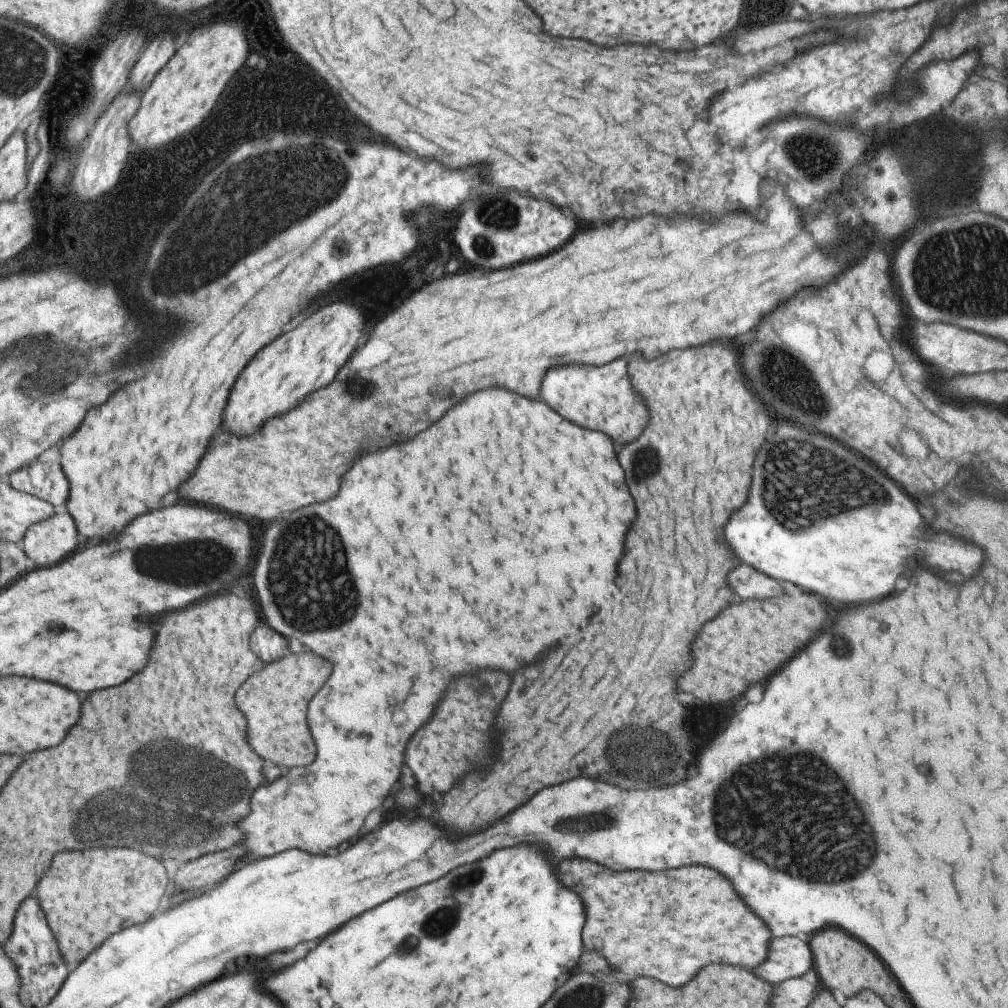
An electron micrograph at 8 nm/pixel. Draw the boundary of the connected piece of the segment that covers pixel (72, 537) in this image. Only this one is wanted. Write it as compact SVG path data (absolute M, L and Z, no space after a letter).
M55 514L55 518L35 524L21 546L37 566L53 566L71 556L79 546L79 530L75 520L67 514Z

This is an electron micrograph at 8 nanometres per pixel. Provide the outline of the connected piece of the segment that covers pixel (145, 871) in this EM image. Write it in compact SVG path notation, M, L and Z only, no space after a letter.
M91 848L91 850L79 850L79 852L59 852L55 856L55 862L51 870L47 872L47 878L39 884L37 896L39 902L47 914L47 920L51 922L51 928L55 934L59 934L59 944L63 946L63 956L67 962L71 962L71 970L75 964L79 964L83 958L87 958L91 952L95 952L109 936L139 924L149 922L153 916L157 916L167 902L167 892L171 886L173 876L173 864L167 860L161 860L157 856L151 856L143 850L133 848Z

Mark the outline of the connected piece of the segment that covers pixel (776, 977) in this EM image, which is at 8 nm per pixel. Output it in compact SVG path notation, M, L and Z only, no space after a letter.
M771 938L767 960L753 970L753 974L771 986L801 978L813 970L811 946L803 938Z

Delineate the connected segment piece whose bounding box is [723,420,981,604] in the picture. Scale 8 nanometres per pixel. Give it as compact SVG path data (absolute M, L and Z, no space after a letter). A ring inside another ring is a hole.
M783 420L783 422L777 426L777 430L773 432L773 436L771 436L769 440L765 440L765 442L759 446L759 450L757 450L757 454L755 454L755 460L753 460L749 496L747 496L745 504L743 504L741 508L737 508L737 510L729 516L727 524L723 526L723 538L725 538L727 546L729 546L729 550L735 554L735 558L739 558L741 562L745 562L747 566L753 566L759 574L765 574L765 576L775 578L775 580L787 580L787 582L791 582L791 584L795 584L795 586L799 586L799 588L803 588L803 590L807 590L807 592L811 592L811 594L817 594L817 596L827 598L827 600L835 600L837 604L861 604L861 602L865 602L865 600L873 600L873 598L881 598L881 596L889 594L891 588L893 588L895 578L897 578L897 576L901 574L901 570L905 568L907 558L915 558L919 564L925 564L927 568L941 570L943 578L947 578L949 582L963 582L963 578L969 578L969 576L977 570L977 566L979 566L979 562L981 562L981 550L979 550L977 546L969 546L969 544L965 544L965 542L957 542L955 538L951 538L951 536L947 536L947 534L935 534L935 536L929 534L929 530L923 528L923 520L921 520L921 516L917 514L917 508L913 506L913 502L895 486L893 480L889 480L883 472L879 472L871 462L867 462L865 458L863 458L863 462L861 462L861 456L859 456L859 454L855 454L853 450L845 448L845 446L839 444L837 440L827 438L827 436L821 436L821 434L811 434L811 432L807 432L805 428L801 428L801 426L793 424L793 422L787 422L787 420ZM803 474L805 474L805 490L809 490L809 520L807 520L805 506L803 506L803 500L801 500ZM841 498L847 498L851 504L855 504L855 506L859 506L859 508L851 508L851 510L849 510L849 508L841 508ZM811 518L823 518L823 520L813 522L809 528L787 530L787 528L797 528L797 526L801 526L801 524L809 524Z

